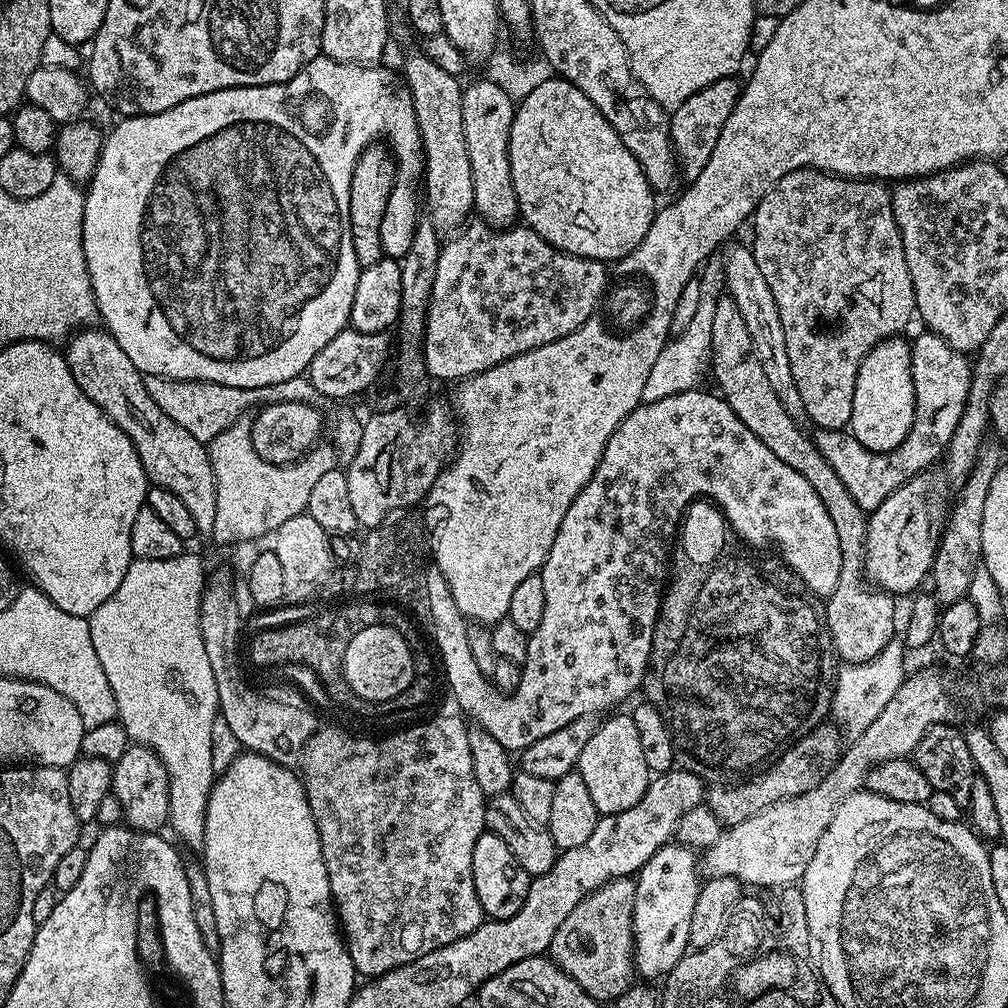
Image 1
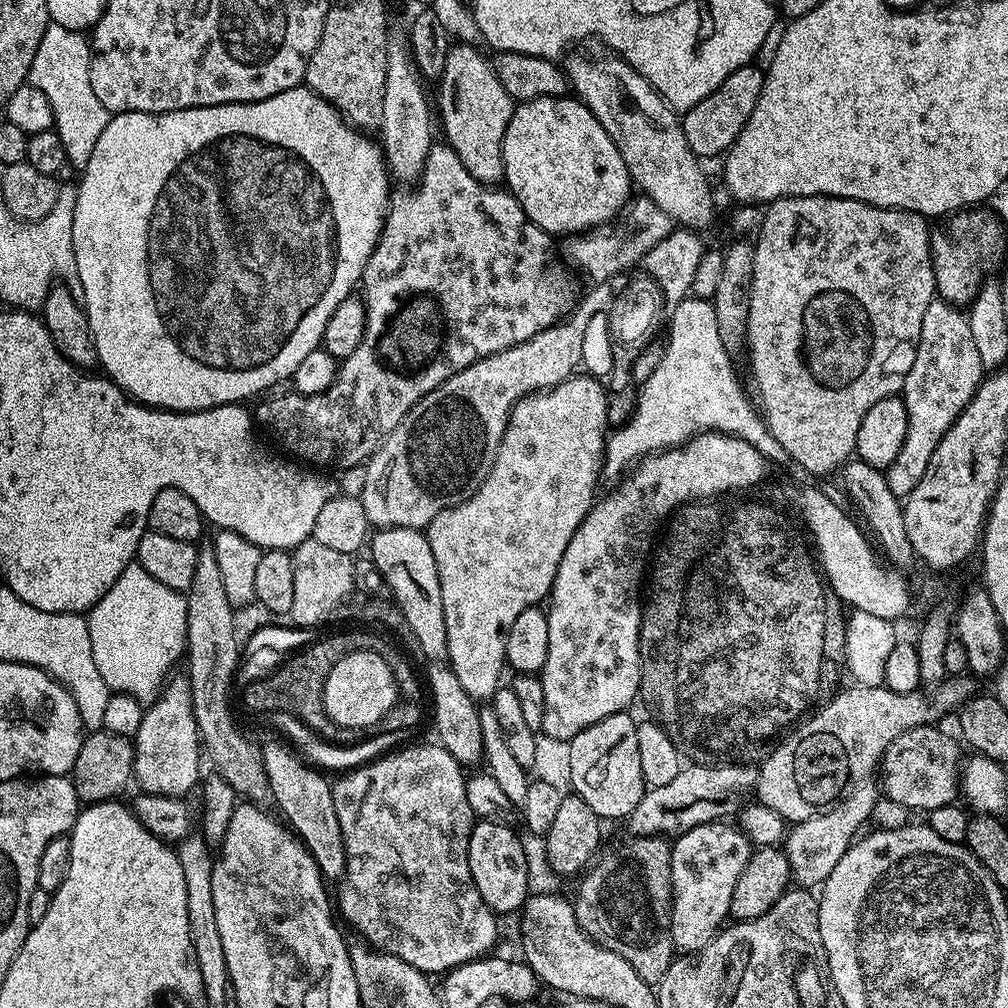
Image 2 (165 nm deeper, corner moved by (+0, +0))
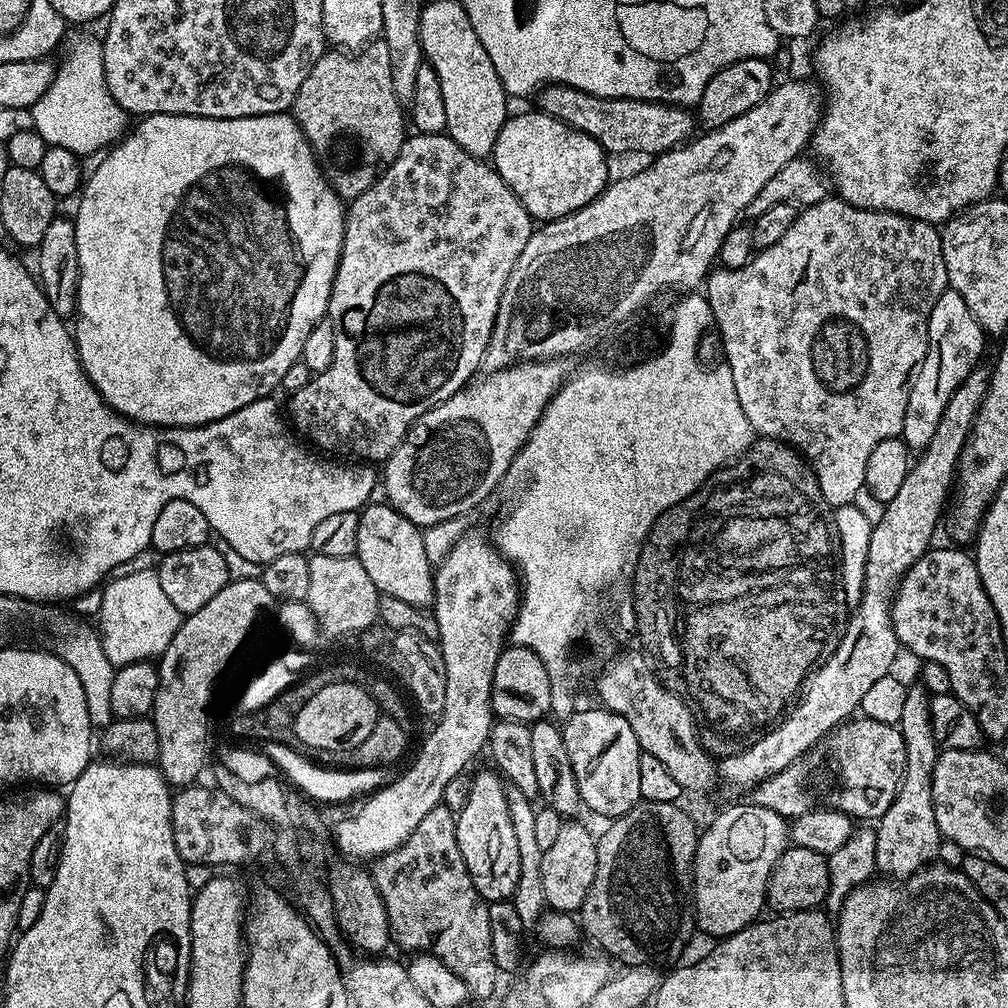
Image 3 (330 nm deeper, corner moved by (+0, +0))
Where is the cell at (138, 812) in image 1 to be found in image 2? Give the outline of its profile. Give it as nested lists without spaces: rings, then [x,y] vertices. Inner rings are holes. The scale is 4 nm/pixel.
[[[187,675],[175,676],[165,683],[160,695],[145,707],[142,726],[138,726],[134,737],[136,749],[132,774],[135,783],[140,783],[139,787],[145,792],[184,798],[196,783],[196,787],[201,783],[202,745],[192,713]]]

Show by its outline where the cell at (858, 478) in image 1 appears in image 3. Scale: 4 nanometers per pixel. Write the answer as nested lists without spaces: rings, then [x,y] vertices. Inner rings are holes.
[[[951,290],[944,291],[938,298],[938,302],[934,302],[934,310],[930,310],[928,349],[923,362],[916,369],[908,386],[906,418],[902,422],[900,436],[905,446],[913,453],[919,454],[923,448],[930,446],[930,438],[933,436],[935,428],[938,427],[938,421],[942,418],[942,410],[946,410],[946,402],[950,402],[950,394],[954,394],[954,390],[958,390],[958,386],[962,382],[966,382],[968,375],[981,363],[980,355],[984,352],[984,340],[986,341],[986,333],[978,326],[974,314],[970,314],[970,306],[966,306],[966,302],[962,302],[962,294]]]

